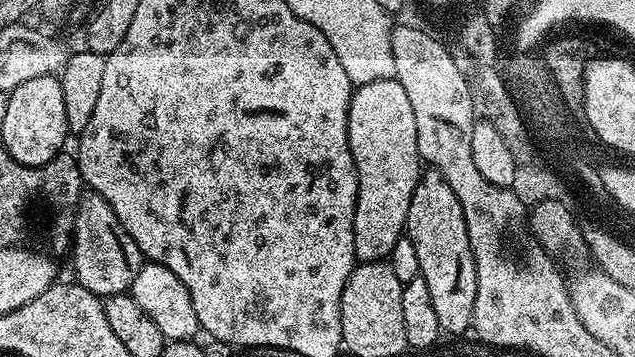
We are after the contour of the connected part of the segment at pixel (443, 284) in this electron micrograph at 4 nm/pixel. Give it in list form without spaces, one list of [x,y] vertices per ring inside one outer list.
[[[428,169],[421,174],[414,197],[410,197],[406,235],[414,241],[420,278],[426,281],[430,289],[441,332],[445,336],[460,335],[464,330],[467,332],[472,326],[474,297],[478,293],[476,262],[472,256],[462,205],[458,205],[454,189],[446,185],[440,171]]]

